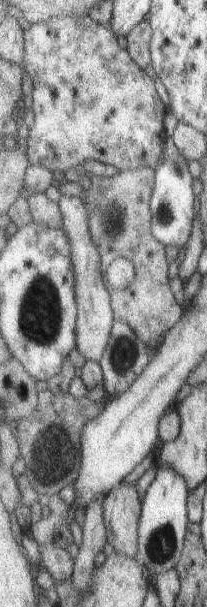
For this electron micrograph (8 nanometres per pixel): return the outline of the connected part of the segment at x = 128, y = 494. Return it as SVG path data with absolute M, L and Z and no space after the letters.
M124 482L106 499L106 520L116 552L138 557L141 548L141 518L144 498L137 482Z

